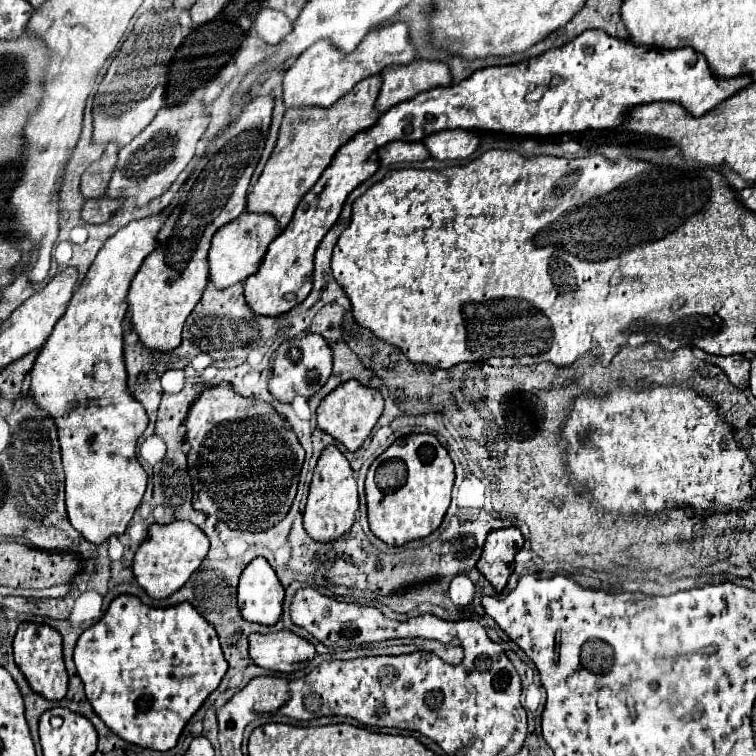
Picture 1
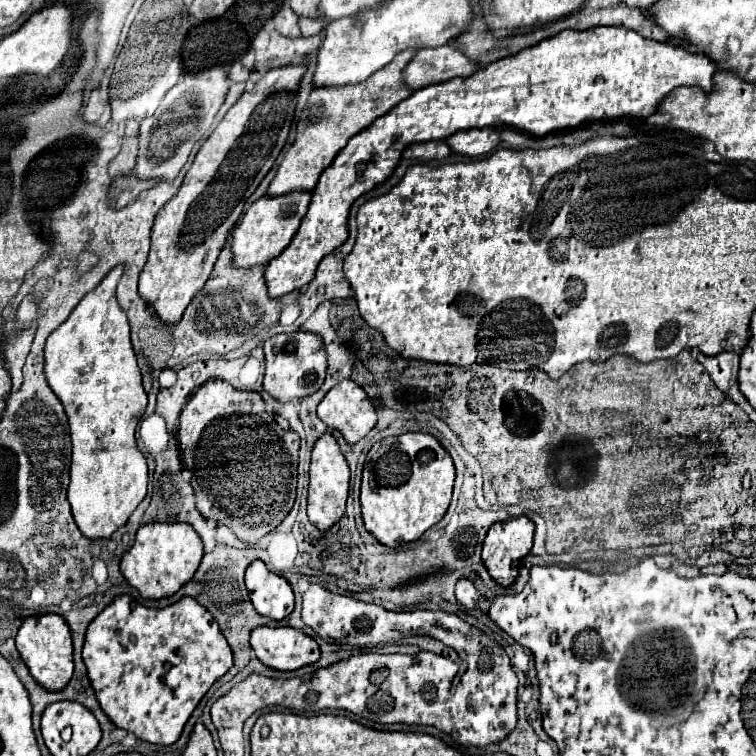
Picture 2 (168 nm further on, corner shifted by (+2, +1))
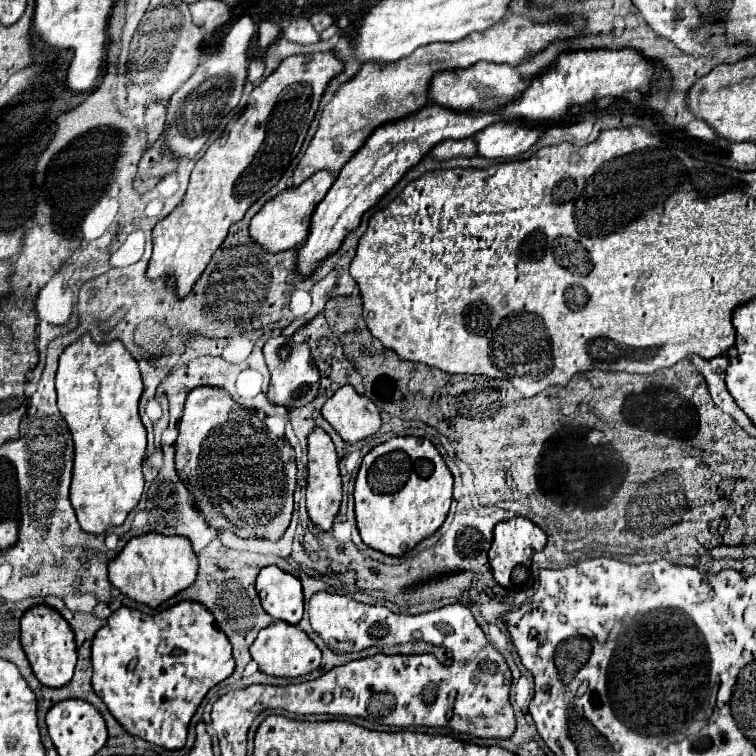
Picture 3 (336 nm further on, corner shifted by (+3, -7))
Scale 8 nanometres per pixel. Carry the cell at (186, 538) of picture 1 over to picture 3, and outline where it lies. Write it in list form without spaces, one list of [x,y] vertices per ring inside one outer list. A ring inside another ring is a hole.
[[[142,534],[124,546],[124,550],[110,562],[108,572],[110,582],[122,594],[150,608],[158,608],[168,598],[192,586],[198,574],[198,556],[192,550],[192,542],[184,536]]]

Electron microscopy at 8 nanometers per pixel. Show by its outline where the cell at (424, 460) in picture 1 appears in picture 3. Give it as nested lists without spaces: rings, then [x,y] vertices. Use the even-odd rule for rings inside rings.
[[[404,436],[378,444],[364,456],[354,486],[356,522],[362,542],[388,556],[402,556],[404,552],[412,550],[420,540],[432,536],[442,526],[452,502],[452,484],[454,484],[452,472],[448,470],[440,452],[428,438]]]

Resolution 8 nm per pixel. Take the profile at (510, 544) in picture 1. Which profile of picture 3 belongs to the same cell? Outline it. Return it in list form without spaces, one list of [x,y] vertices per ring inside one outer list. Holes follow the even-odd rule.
[[[512,518],[508,522],[500,522],[494,528],[494,540],[488,552],[488,562],[494,574],[494,580],[504,586],[506,590],[524,590],[530,586],[530,564],[532,564],[532,556],[536,552],[540,552],[546,544],[546,534],[542,532],[540,526],[536,526],[532,520],[528,518]]]

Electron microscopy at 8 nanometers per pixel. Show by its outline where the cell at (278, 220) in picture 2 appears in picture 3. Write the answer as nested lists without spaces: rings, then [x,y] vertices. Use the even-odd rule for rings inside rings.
[[[318,172],[306,182],[302,182],[300,186],[286,188],[278,196],[270,198],[250,222],[250,240],[258,244],[260,248],[264,248],[266,252],[284,252],[284,250],[292,250],[300,246],[306,240],[312,212],[318,206],[318,202],[326,196],[326,192],[330,190],[334,178],[336,176],[328,172]]]

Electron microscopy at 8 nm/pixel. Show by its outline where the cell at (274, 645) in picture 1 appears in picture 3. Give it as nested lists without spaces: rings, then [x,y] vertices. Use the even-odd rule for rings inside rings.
[[[274,622],[268,628],[260,630],[258,638],[250,646],[252,660],[258,664],[260,672],[270,676],[304,676],[314,672],[320,666],[320,650],[318,646],[298,628],[288,626],[284,622]]]

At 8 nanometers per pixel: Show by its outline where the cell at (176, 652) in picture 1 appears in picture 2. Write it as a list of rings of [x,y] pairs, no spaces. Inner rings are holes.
[[[117,596],[87,628],[83,660],[103,712],[127,732],[153,744],[175,744],[205,692],[233,666],[231,648],[211,612],[193,598],[167,608],[147,608],[131,596]]]

